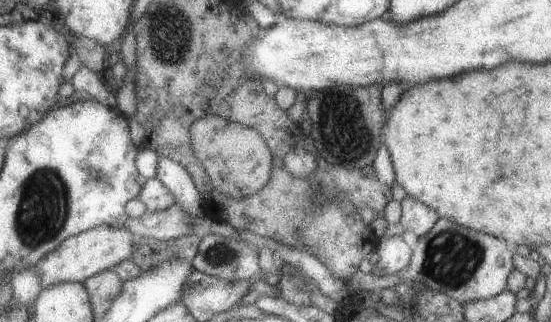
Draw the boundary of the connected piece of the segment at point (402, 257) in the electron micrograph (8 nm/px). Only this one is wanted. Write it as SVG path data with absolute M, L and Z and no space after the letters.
M384 234L381 239L375 241L374 246L380 255L378 264L373 269L374 275L392 275L408 268L413 262L415 249L402 238L402 234L389 237Z

